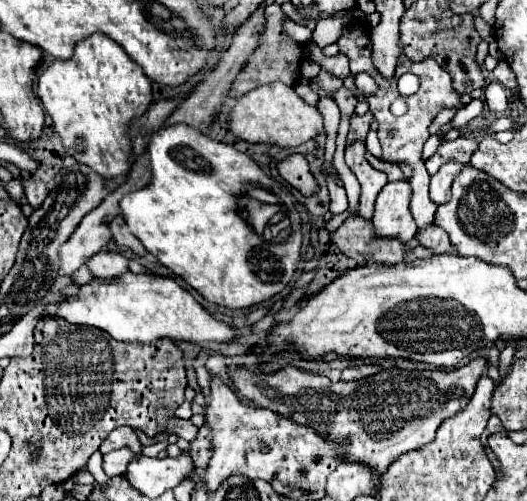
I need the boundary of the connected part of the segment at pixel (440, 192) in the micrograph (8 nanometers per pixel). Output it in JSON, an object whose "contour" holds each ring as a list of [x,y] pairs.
{"contour":[[[450,161],[450,163],[444,163],[442,169],[438,169],[438,173],[430,177],[430,199],[436,205],[442,205],[442,203],[446,203],[450,199],[452,179],[454,179],[454,175],[460,173],[462,167],[464,167],[462,163]]]}

